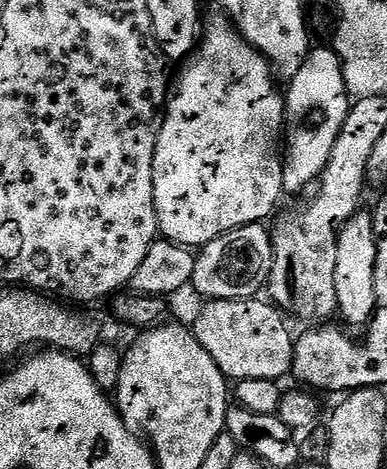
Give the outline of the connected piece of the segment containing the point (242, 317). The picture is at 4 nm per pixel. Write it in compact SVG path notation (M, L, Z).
M261 297L210 299L204 306L197 320L191 323L191 330L226 379L281 381L292 372L295 335L285 324L286 316L272 302Z

